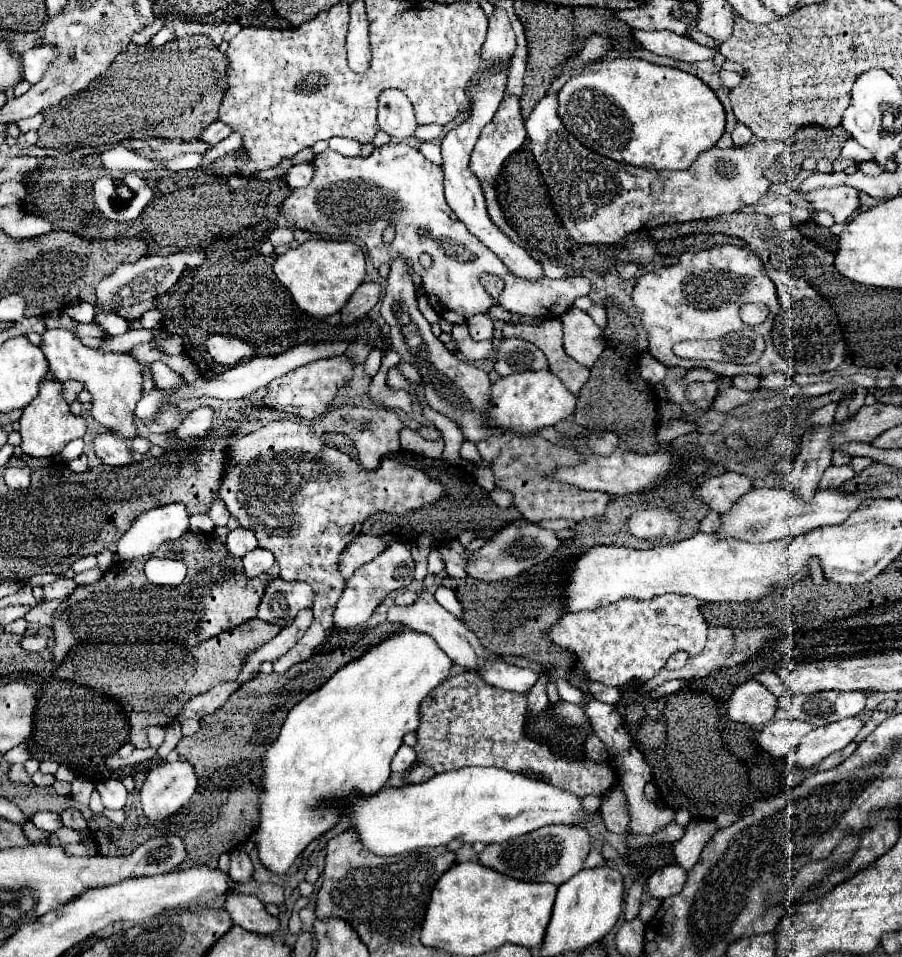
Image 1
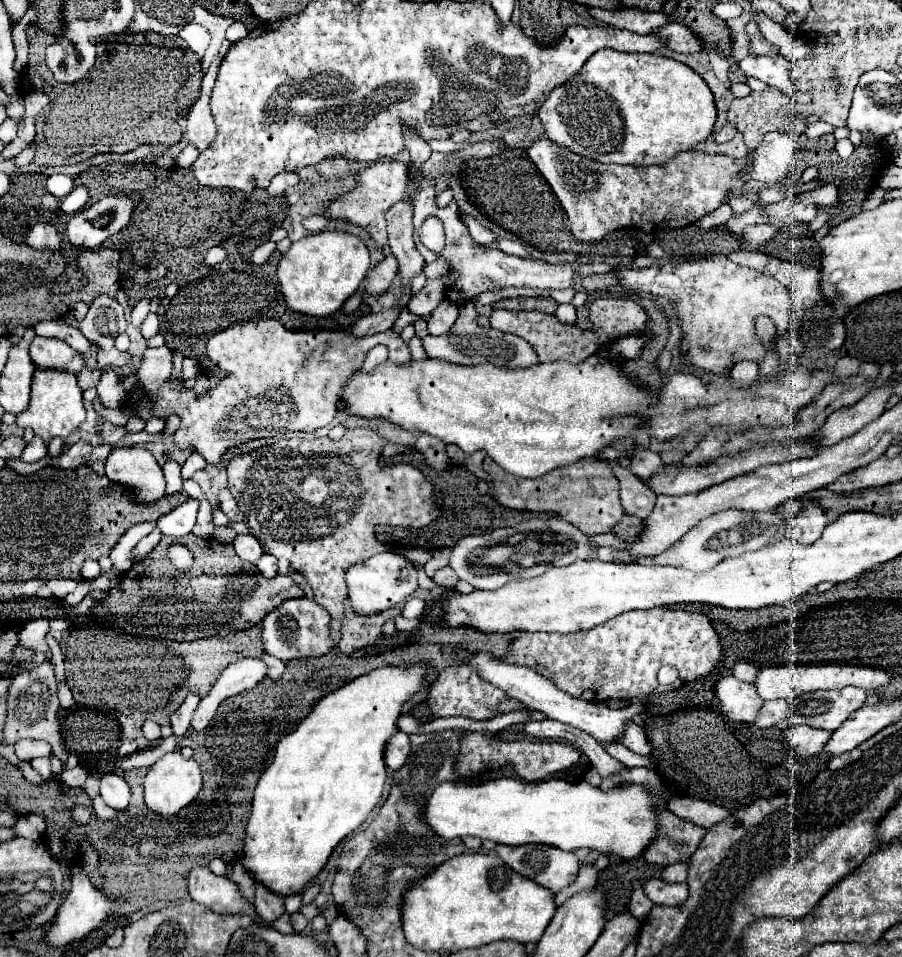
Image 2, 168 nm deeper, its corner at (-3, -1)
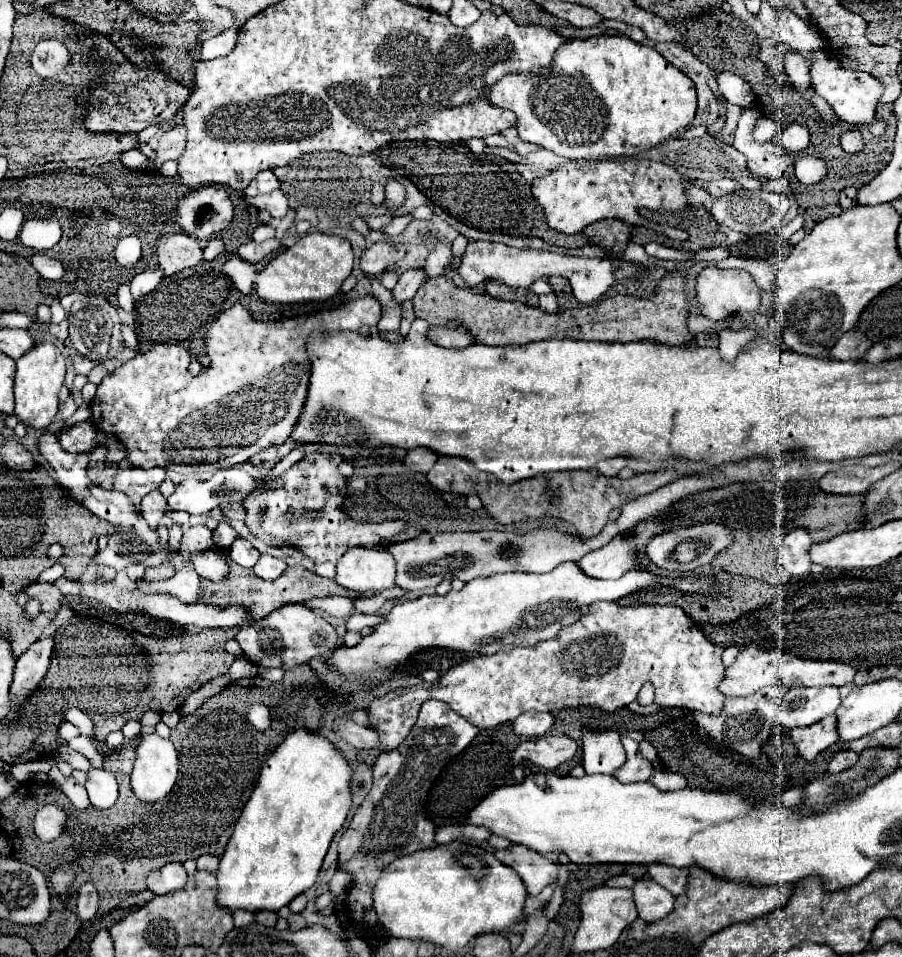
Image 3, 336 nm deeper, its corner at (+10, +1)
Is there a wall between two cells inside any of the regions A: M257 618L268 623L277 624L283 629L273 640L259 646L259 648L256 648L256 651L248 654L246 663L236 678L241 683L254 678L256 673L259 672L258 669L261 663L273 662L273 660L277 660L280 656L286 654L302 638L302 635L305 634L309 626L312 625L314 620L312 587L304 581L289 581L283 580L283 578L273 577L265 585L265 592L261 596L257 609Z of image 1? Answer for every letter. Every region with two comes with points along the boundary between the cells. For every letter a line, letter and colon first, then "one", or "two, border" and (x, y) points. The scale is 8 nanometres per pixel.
A: two, border (312, 607), (304, 607), (283, 629)

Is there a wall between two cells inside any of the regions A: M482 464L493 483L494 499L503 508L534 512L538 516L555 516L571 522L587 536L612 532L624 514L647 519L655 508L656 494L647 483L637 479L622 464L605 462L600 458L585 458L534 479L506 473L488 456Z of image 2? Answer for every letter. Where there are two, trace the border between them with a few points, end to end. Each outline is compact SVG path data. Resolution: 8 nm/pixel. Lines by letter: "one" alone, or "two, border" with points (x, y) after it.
A: two, border (608, 462), (608, 466), (619, 482), (619, 500), (624, 513)

